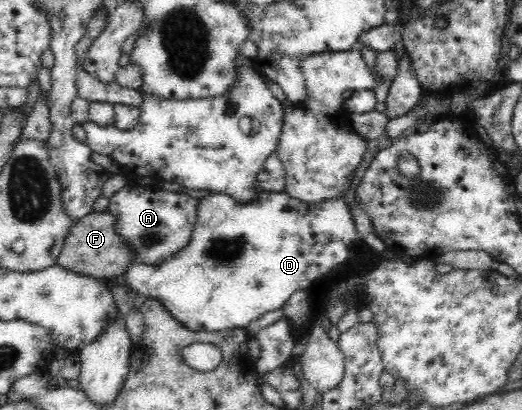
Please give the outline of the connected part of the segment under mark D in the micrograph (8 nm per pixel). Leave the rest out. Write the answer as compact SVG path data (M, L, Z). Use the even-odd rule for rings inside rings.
M258 190L256 197L252 197L250 201L236 201L230 195L213 193L199 200L198 207L196 225L192 231L191 239L182 249L178 249L176 253L172 253L170 257L166 257L166 261L162 261L158 265L134 263L121 277L122 283L128 284L136 293L142 294L145 298L158 300L176 321L183 324L186 329L195 332L221 332L225 329L245 328L264 313L282 308L295 291L306 289L306 287L311 287L316 283L318 283L318 287L324 283L328 285L330 280L337 277L338 269L344 262L347 262L350 252L360 237L355 229L353 216L348 210L348 205L342 200L342 195L326 201L305 204L300 200L291 198L284 192Z

